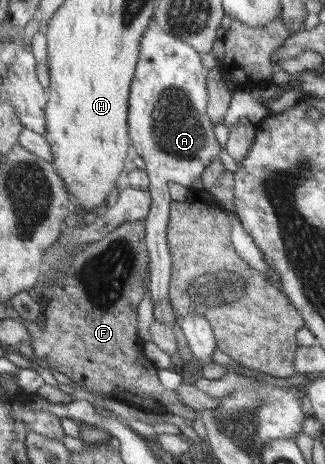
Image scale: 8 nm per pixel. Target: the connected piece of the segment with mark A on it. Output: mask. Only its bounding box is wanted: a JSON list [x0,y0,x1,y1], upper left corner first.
[128,25,222,303]

